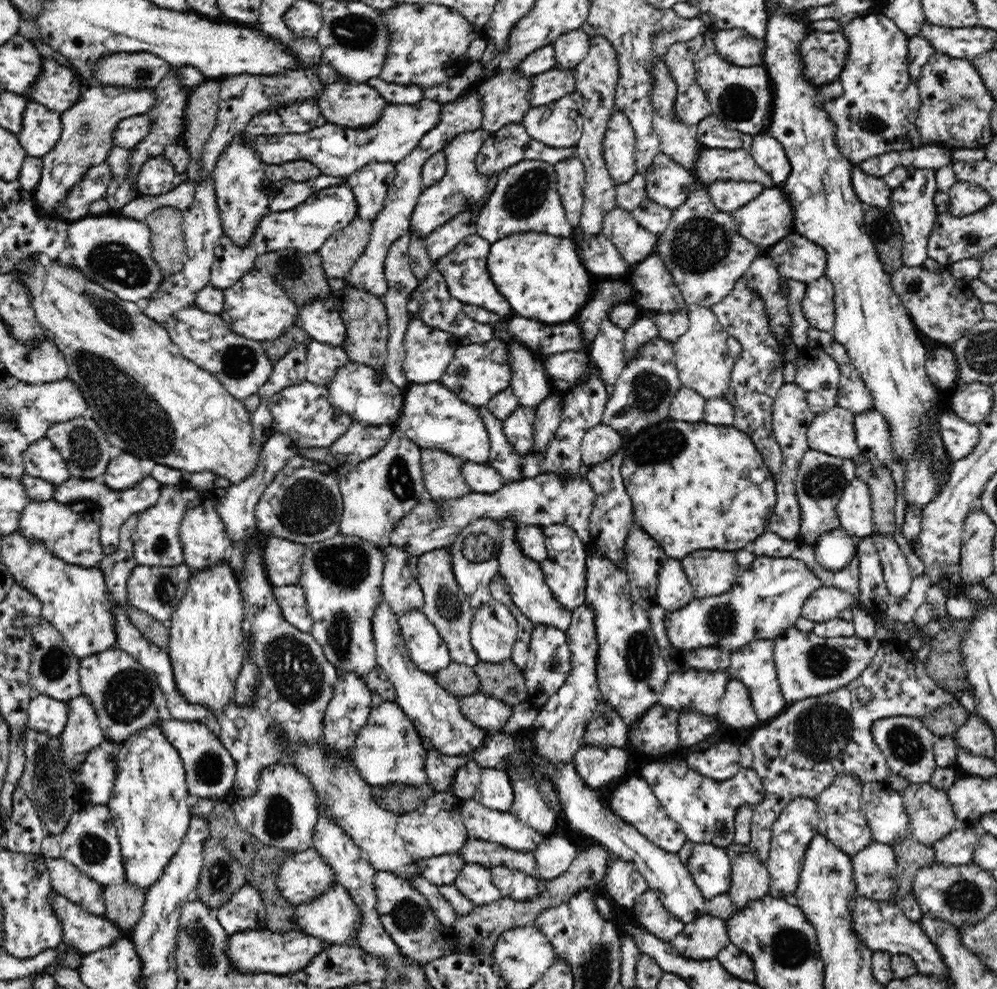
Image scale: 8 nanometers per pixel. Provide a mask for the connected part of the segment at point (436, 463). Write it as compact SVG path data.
M417 446L420 450L422 479L428 498L437 503L471 493L462 473L464 461L442 449Z

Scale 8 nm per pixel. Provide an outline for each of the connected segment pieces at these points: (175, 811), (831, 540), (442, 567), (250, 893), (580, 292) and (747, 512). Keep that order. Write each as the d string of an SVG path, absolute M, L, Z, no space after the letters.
M156 724L132 733L119 744L116 777L106 804L114 819L125 878L122 882L147 890L162 876L170 859L178 852L191 821L186 771L178 751L166 740Z
M841 527L822 534L812 545L816 560L830 571L842 570L856 555L856 539Z
M451 547L426 552L416 559L418 559L416 562L418 567L416 581L420 584L422 595L424 595L421 611L438 629L440 636L447 644L451 660L471 667L474 666L479 661L476 651L470 645L470 622L472 622L475 610L470 606L453 573Z
M250 884L234 892L229 902L214 912L219 924L229 935L240 930L266 928L265 906L259 891Z
M516 231L490 244L486 269L496 289L506 297L515 316L558 325L576 320L580 309L590 300L592 284L596 278L582 265L572 237L559 237L536 231Z
M668 418L628 440L622 454L621 476L632 499L634 520L670 559L681 561L694 551L745 549L767 530L776 504L776 479L763 465L762 455L753 441L738 428Z

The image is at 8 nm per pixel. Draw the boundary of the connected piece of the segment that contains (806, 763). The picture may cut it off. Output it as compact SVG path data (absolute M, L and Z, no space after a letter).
M894 641L882 643L876 650L876 656L870 660L870 664L862 672L862 675L856 678L852 684L822 696L808 697L791 703L776 718L755 727L755 731L746 745L752 750L753 760L750 767L758 773L758 777L762 781L764 798L753 807L750 839L747 845L760 860L766 861L768 858L774 821L793 800L797 798L815 800L825 788L834 782L838 775L852 775L860 785L887 780L892 772L886 757L882 755L882 751L870 735L870 726L874 720L898 715L921 719L941 706L953 702L964 708L966 713L977 714L978 699L970 691L964 689L954 694L944 690L926 673L924 663L916 659L914 652L905 652L906 661L904 661L903 657L897 654L896 645L898 643Z

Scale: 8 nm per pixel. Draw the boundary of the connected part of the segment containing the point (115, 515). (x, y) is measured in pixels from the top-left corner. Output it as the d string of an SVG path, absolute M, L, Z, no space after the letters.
M71 477L66 482L55 487L53 499L62 504L71 503L76 512L89 510L99 510L101 514L100 524L100 542L105 555L112 554L118 550L120 545L120 530L122 525L132 516L136 515L153 504L156 504L158 496L160 496L160 486L156 480L145 477L142 482L138 483L134 488L128 490L112 490L107 484L99 484L94 479L78 479Z

